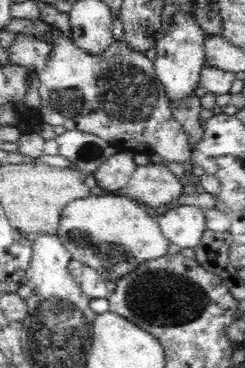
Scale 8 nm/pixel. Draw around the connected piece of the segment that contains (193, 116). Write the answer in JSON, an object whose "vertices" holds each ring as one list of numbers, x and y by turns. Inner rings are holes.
{"vertices":[[191,94,189,97,185,97,183,101,170,104,172,114,186,131,191,147,195,147,201,141,204,133,203,126,201,126,200,113,202,107,199,98,195,94]]}

